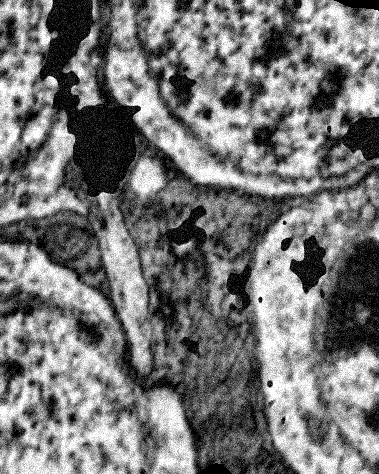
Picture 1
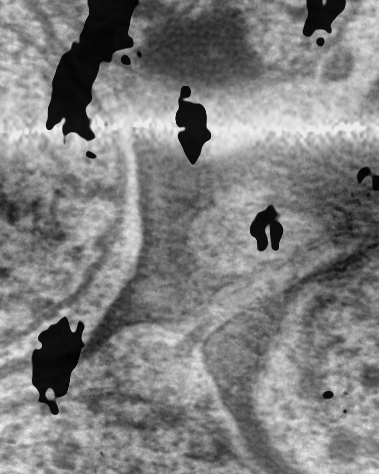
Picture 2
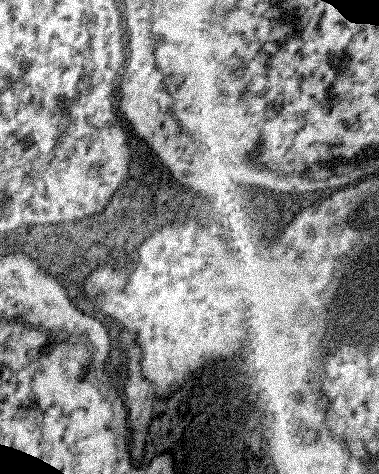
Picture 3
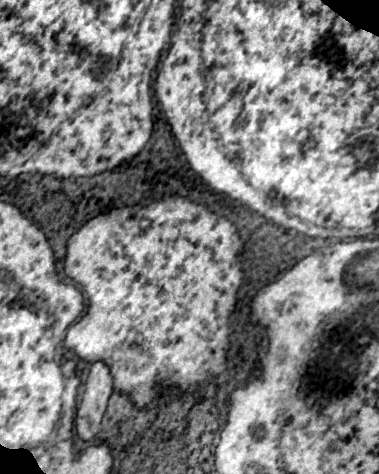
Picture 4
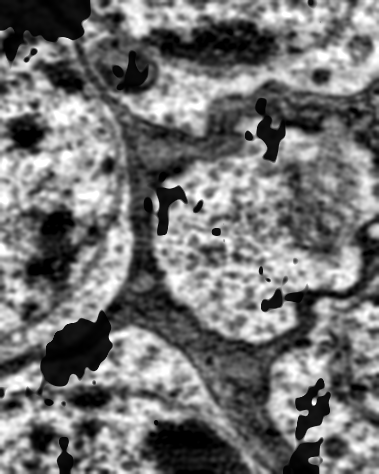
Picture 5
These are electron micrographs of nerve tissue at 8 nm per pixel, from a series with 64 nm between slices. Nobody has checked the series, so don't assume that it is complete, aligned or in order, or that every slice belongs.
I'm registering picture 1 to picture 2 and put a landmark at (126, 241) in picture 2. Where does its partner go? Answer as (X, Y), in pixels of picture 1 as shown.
(203, 165)

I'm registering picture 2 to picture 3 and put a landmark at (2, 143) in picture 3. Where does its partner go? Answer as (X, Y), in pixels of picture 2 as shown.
(155, 449)

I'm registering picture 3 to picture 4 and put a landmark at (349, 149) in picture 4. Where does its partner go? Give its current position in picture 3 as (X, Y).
(321, 101)

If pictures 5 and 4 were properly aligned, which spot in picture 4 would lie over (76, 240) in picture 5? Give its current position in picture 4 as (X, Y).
(247, 139)

